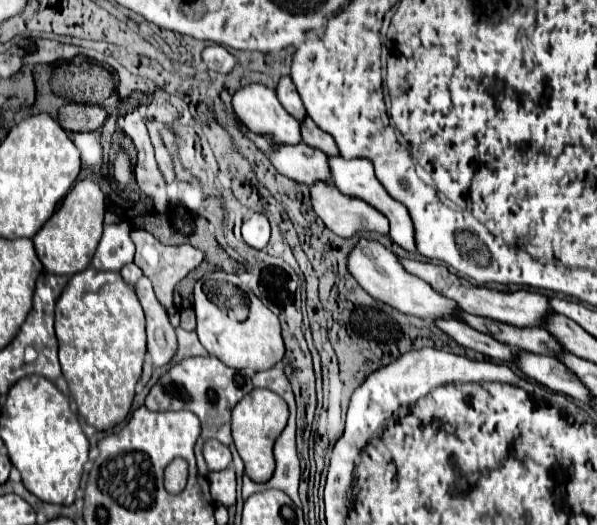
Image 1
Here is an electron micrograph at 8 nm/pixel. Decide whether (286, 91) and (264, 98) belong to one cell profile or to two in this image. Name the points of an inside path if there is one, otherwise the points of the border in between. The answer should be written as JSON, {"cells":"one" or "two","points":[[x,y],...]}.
{"cells":"two","points":[[274,88],[284,110],[287,110],[289,115],[292,115],[300,122]]}

